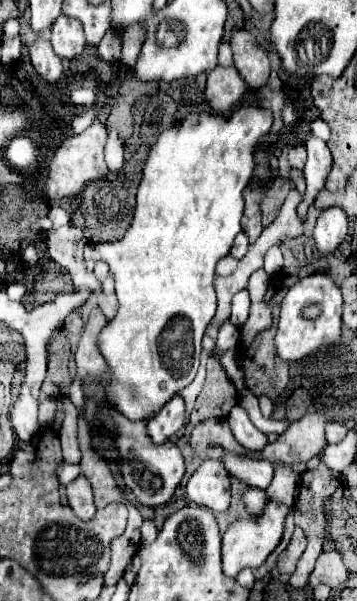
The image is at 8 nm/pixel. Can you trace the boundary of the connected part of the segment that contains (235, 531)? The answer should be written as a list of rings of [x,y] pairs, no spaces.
[[[267,500],[267,510],[263,510],[259,518],[235,520],[233,524],[229,524],[227,532],[223,534],[223,572],[225,576],[235,578],[243,568],[259,568],[281,542],[287,514],[289,514],[289,508],[285,504]]]

